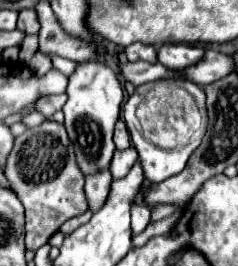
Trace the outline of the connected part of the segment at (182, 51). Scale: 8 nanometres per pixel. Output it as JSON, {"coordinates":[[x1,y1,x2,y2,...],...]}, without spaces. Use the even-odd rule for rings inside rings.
{"coordinates":[[162,45,158,49,158,61,168,67,168,69,184,69,196,61,200,61,200,57,204,55,202,47,192,47,192,45]]}

